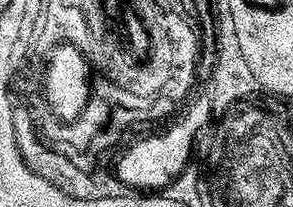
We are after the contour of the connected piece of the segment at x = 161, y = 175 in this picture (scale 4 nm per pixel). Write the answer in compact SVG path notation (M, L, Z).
M203 91L191 105L190 103L191 101L181 110L182 118L171 129L169 126L163 133L156 135L156 140L150 144L150 148L137 144L135 148L125 149L118 154L116 176L122 187L127 190L163 191L188 169L191 164L190 156L194 153L194 136L209 123L210 116L215 116L216 113L214 98L209 92Z

